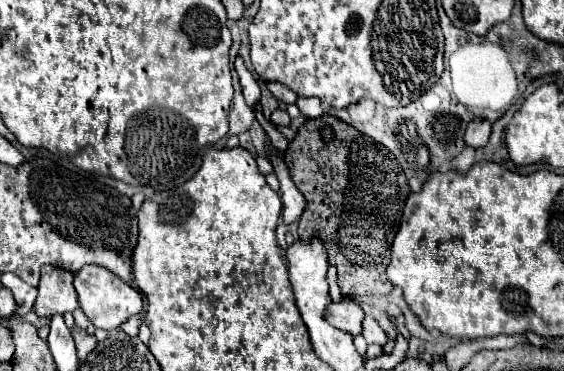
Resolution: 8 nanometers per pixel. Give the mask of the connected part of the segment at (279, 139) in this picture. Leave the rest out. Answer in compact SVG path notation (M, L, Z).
M256 104L255 117L270 137L273 146L282 151L286 151L285 149L288 148L289 141L283 134L280 134L277 127L270 120L264 118L260 104Z

